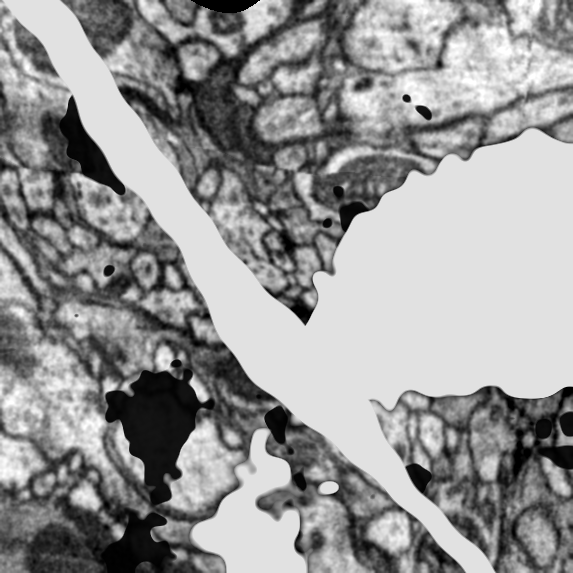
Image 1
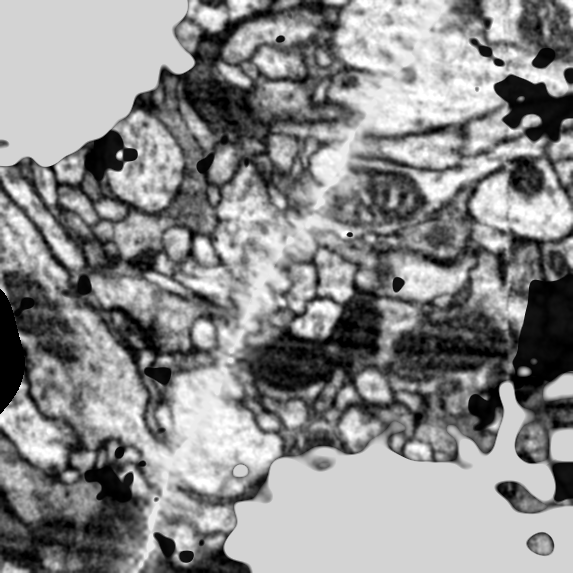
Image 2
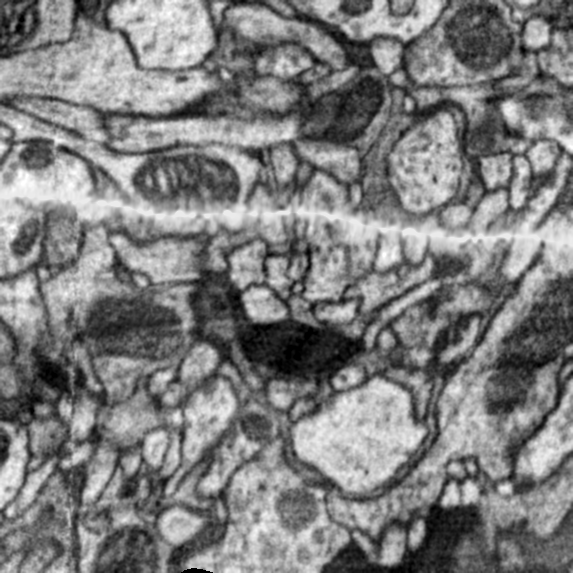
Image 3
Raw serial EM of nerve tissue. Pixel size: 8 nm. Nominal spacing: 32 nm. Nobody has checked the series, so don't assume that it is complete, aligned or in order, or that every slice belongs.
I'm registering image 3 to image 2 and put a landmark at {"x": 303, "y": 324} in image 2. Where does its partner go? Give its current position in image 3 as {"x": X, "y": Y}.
{"x": 274, "y": 308}

